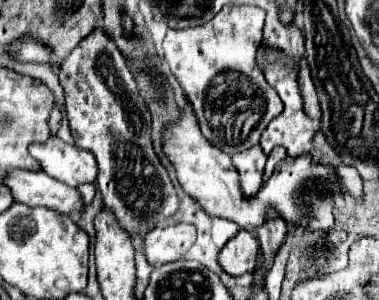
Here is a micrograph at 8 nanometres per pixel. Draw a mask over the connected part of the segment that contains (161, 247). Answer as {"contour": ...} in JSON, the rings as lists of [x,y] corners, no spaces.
{"contour":[[[187,223],[155,227],[143,239],[145,257],[153,267],[171,263],[187,253],[187,249],[193,245],[193,239],[195,239],[195,227]]]}

